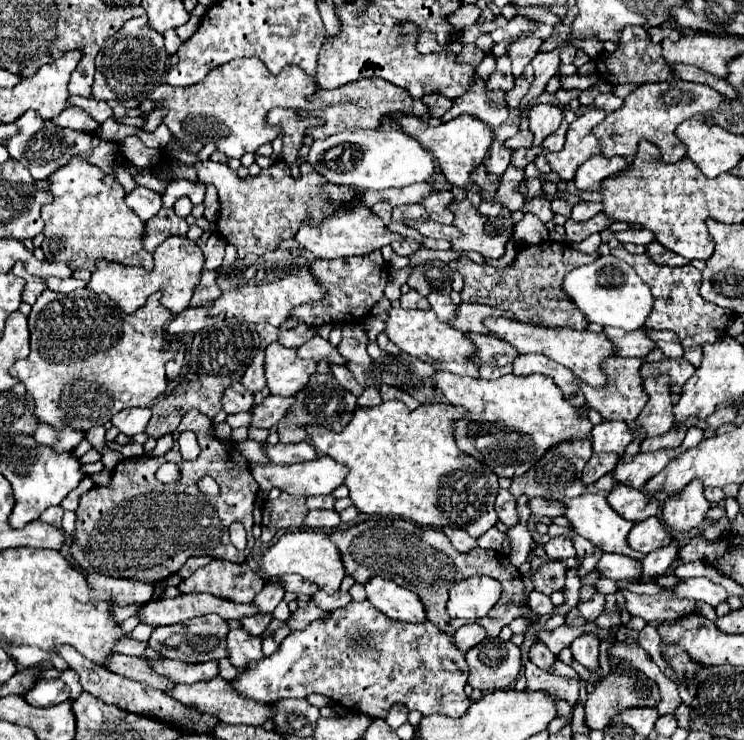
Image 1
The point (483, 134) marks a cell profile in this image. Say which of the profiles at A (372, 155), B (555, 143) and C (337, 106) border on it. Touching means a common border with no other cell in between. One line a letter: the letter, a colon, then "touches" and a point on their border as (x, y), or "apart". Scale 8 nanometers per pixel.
A: touches (421, 146)
B: apart
C: touches (414, 115)

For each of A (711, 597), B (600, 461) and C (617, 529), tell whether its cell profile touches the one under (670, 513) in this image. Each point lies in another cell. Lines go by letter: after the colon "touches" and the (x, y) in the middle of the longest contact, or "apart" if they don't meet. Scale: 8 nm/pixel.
A: apart
B: apart
C: apart

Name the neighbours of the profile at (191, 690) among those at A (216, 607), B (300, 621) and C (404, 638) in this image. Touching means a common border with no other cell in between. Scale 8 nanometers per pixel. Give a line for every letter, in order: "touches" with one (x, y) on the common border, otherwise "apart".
A: apart
B: apart
C: touches (247, 698)

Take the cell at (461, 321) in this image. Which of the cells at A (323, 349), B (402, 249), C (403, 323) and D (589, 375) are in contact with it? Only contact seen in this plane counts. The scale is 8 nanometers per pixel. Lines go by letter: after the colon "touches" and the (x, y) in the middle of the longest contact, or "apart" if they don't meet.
A: apart
B: apart
C: touches (456, 328)
D: touches (484, 324)

